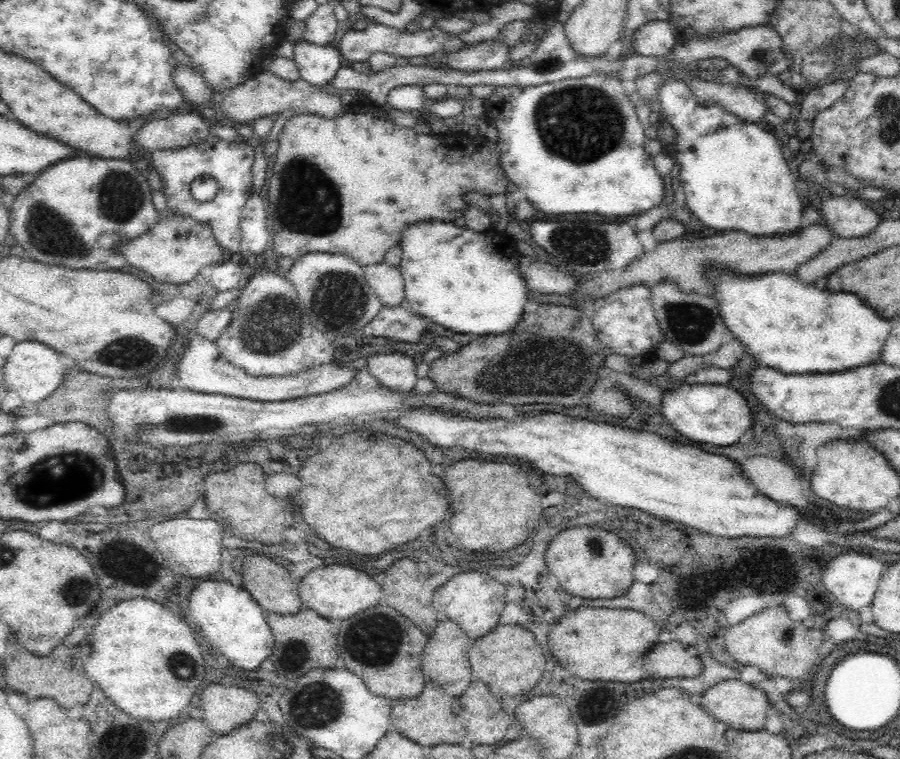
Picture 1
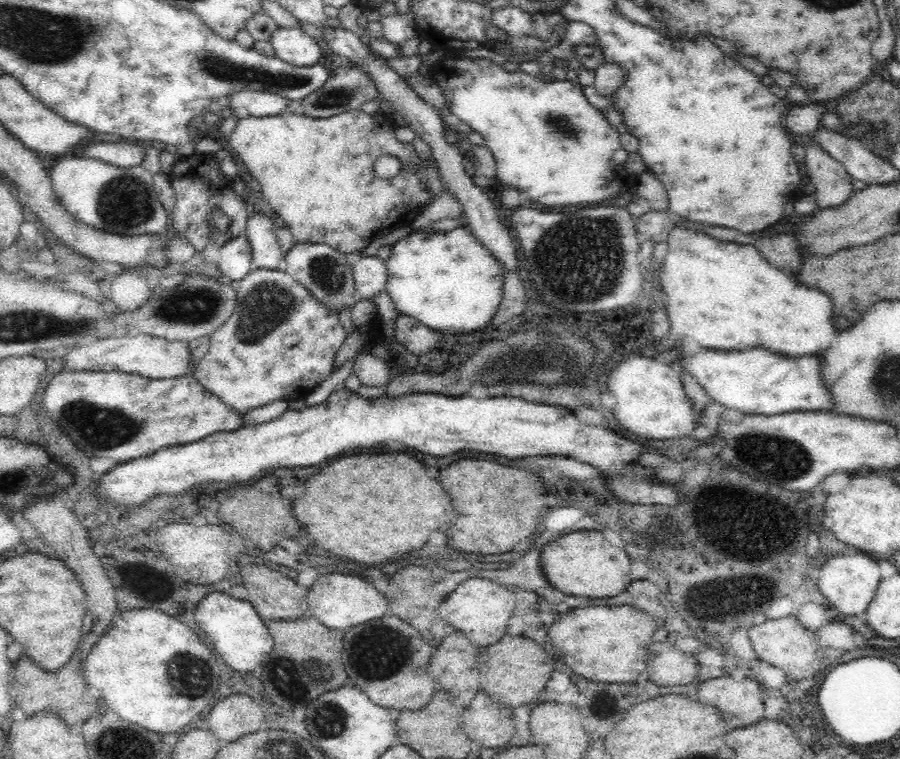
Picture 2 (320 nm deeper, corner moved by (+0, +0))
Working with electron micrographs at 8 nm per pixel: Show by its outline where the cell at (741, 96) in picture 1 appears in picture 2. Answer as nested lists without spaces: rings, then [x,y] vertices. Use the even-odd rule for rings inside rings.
[[[806,101],[798,106],[791,106],[783,116],[784,125],[794,134],[812,136],[820,127],[824,127],[822,120],[828,111],[824,102]]]

